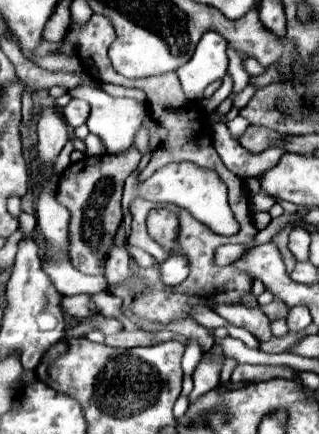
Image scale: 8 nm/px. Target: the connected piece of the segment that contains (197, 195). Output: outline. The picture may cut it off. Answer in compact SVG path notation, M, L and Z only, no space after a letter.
M171 162L163 168L159 168L153 176L149 176L149 180L145 182L137 182L137 174L133 172L127 182L125 182L125 192L123 192L123 210L125 214L129 212L129 204L131 198L147 198L147 200L155 203L169 203L185 208L187 212L191 212L199 222L207 224L213 232L223 234L223 236L233 236L239 232L239 224L235 222L235 216L229 208L227 202L227 186L223 184L223 180L219 178L219 174L215 170L205 170L193 162Z

